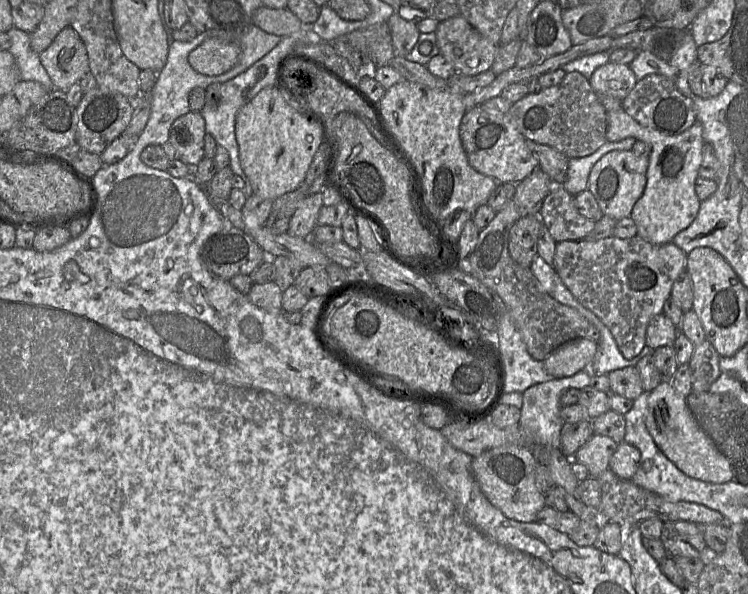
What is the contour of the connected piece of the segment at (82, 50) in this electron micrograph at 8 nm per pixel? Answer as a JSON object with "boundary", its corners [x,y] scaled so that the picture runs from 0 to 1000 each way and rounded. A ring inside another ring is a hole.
{"boundary":[[[95,44],[87,45],[52,96],[72,146],[87,155],[120,120],[114,74]]]}

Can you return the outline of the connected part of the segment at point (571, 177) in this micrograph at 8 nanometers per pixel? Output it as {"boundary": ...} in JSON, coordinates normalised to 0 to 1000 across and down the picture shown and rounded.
{"boundary":[[[836,232],[828,239],[810,237],[797,256],[787,263],[761,268],[758,300],[751,313],[765,330],[785,320],[787,295],[795,274],[809,259],[821,253],[845,254],[849,239],[849,232]]]}

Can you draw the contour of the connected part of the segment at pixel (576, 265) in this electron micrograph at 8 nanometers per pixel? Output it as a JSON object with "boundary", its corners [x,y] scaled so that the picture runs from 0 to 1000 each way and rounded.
{"boundary":[[[850,396],[840,402],[817,397],[797,406],[746,407],[739,449],[766,498],[814,552],[834,603],[846,604],[864,582],[865,549],[876,532],[886,527],[900,476],[917,455],[917,446],[918,428],[902,411],[874,412]]]}

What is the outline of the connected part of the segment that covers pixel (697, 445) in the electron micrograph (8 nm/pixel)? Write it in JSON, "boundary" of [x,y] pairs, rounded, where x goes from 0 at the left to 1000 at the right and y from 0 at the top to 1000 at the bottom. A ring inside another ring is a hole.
{"boundary":[[[884,641],[869,660],[862,714],[878,753],[920,803],[955,815],[979,806],[976,774],[934,717],[918,684],[917,668],[905,662],[897,643]]]}

